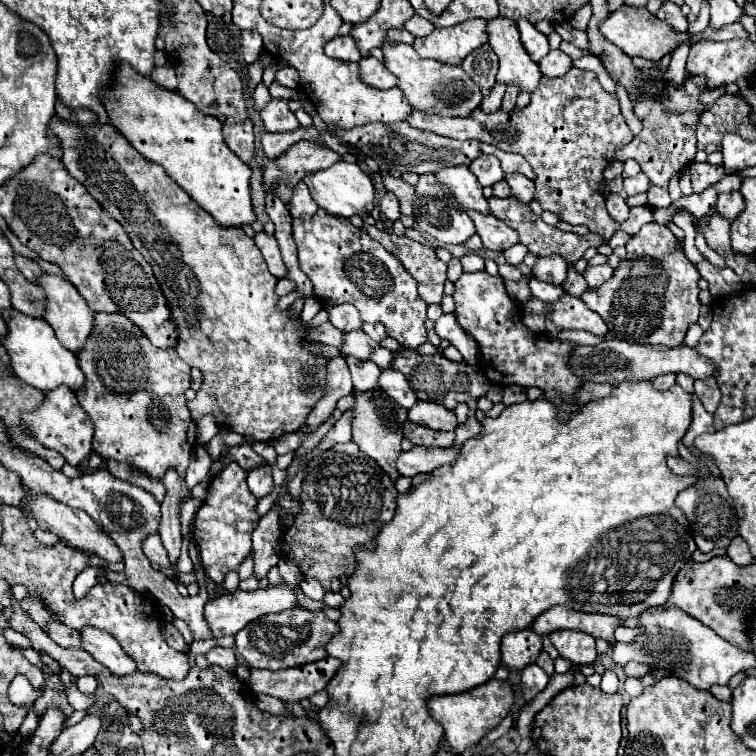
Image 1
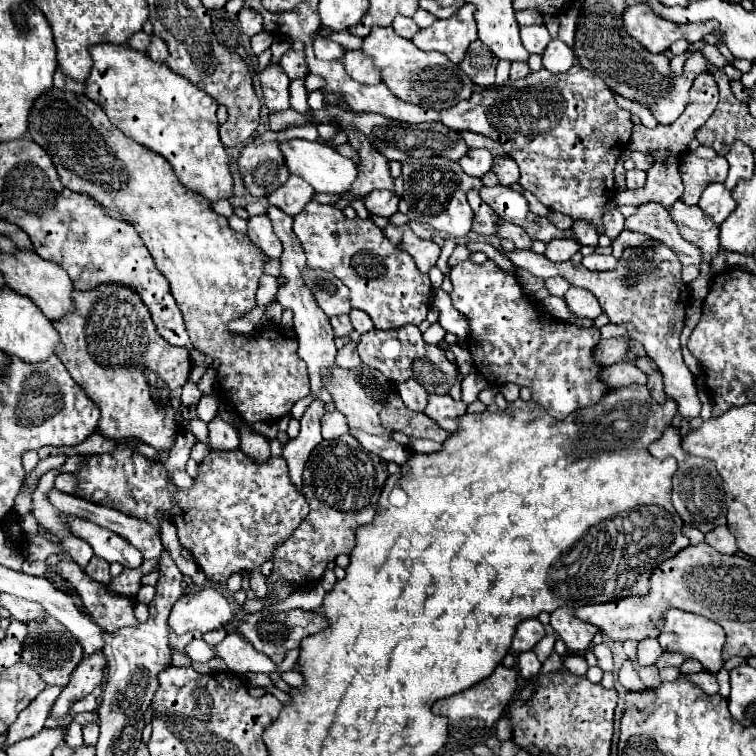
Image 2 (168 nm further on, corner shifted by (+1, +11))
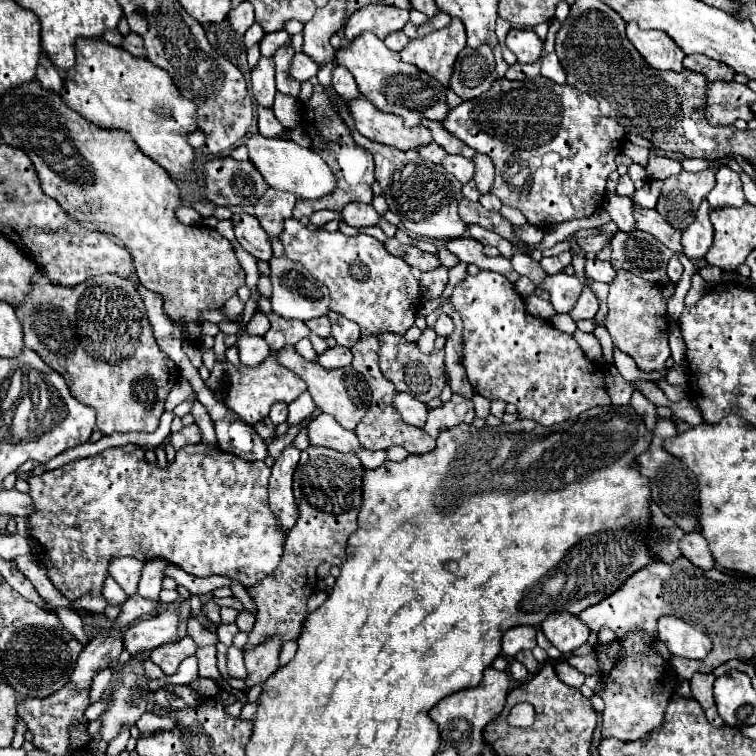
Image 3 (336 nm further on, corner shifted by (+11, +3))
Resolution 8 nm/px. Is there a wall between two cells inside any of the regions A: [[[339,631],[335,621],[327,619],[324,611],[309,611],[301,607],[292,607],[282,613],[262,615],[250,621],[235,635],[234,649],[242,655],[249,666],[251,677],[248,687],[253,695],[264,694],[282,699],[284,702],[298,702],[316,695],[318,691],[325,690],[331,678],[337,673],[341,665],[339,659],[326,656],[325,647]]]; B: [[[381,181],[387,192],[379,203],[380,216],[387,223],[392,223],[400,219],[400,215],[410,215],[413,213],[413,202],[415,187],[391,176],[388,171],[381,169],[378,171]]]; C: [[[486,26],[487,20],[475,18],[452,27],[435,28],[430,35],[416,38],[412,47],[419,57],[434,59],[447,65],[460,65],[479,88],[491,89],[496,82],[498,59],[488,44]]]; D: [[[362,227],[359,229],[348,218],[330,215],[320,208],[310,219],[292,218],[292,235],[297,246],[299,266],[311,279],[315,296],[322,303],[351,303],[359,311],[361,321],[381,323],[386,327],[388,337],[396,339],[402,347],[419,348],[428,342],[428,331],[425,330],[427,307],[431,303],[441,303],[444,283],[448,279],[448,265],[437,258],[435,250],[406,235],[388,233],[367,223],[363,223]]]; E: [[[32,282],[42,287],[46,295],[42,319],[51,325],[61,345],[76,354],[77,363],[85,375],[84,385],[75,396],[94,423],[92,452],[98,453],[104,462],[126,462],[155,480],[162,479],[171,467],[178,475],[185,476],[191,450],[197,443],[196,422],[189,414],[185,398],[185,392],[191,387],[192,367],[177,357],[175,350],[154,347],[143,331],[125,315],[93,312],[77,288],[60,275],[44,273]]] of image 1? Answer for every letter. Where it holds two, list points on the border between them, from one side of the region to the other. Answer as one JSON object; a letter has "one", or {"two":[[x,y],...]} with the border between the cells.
{"A":{"two":[[325,656],[311,662],[279,670],[250,668]]},"B":{"two":[[387,192],[390,192],[396,198],[399,210],[402,213]]},"C":{"two":[[487,43],[484,42],[475,48],[460,65]]},"D":{"two":[[363,227],[401,263],[415,281],[419,296],[427,304]]},"E":{"two":[[96,312],[93,318],[93,326],[86,338],[85,344],[77,354]]}}

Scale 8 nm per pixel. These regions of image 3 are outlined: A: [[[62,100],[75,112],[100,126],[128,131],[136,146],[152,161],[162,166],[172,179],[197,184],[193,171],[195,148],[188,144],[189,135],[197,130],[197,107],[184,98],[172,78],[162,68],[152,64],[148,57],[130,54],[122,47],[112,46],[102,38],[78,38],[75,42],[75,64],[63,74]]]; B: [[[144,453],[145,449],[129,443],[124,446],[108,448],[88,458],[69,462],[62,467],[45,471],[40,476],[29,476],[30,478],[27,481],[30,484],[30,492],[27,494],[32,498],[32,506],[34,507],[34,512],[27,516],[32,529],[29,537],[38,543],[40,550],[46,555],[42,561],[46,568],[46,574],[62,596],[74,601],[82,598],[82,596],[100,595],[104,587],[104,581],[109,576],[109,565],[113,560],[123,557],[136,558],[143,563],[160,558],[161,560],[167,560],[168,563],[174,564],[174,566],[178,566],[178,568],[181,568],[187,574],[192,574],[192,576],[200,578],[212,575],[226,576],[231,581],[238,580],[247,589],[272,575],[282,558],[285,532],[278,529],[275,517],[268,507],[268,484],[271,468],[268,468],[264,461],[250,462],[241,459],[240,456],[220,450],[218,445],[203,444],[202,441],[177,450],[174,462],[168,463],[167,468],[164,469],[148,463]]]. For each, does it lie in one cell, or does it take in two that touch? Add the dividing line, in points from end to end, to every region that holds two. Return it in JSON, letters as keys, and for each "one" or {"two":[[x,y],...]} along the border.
{"A":"one","B":"one"}

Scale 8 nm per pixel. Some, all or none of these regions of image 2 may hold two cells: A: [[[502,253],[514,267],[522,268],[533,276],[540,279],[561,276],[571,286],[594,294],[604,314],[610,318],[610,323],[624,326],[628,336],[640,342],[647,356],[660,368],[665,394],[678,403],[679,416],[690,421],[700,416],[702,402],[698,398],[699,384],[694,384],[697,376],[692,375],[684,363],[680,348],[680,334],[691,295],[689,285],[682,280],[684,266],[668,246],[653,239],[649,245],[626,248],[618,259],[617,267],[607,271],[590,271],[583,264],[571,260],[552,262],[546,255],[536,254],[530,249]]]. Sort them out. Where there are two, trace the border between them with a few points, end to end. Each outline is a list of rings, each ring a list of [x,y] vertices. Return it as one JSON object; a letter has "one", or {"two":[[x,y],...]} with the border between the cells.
{"A":"one"}

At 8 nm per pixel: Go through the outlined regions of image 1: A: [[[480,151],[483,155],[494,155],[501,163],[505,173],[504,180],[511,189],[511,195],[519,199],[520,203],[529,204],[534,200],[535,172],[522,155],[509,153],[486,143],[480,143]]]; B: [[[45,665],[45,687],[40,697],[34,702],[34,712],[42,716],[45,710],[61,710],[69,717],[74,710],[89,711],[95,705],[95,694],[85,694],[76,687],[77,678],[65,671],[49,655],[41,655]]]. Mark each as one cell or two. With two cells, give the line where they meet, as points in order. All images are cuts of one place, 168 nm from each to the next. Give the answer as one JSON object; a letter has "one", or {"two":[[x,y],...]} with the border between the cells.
{"A":{"two":[[505,174],[511,172],[519,173],[533,180]]},"B":{"two":[[62,669],[59,674],[60,680],[64,685],[67,702],[73,710]]}}

